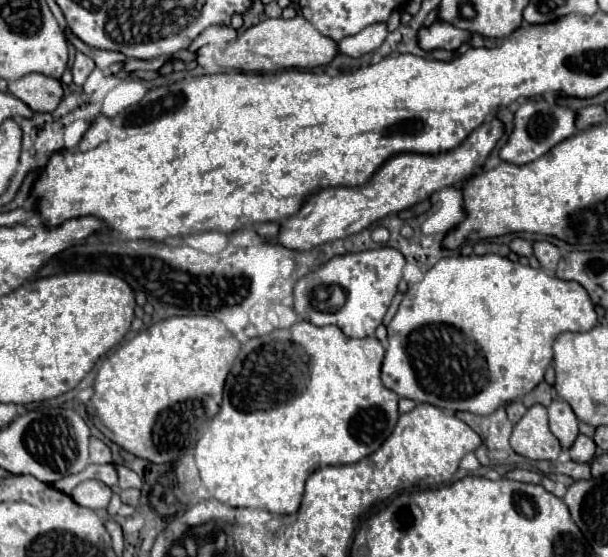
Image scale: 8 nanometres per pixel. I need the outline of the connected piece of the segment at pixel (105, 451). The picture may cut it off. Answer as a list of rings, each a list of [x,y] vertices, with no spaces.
[[[91,439],[91,463],[111,463],[111,449],[101,439]]]

